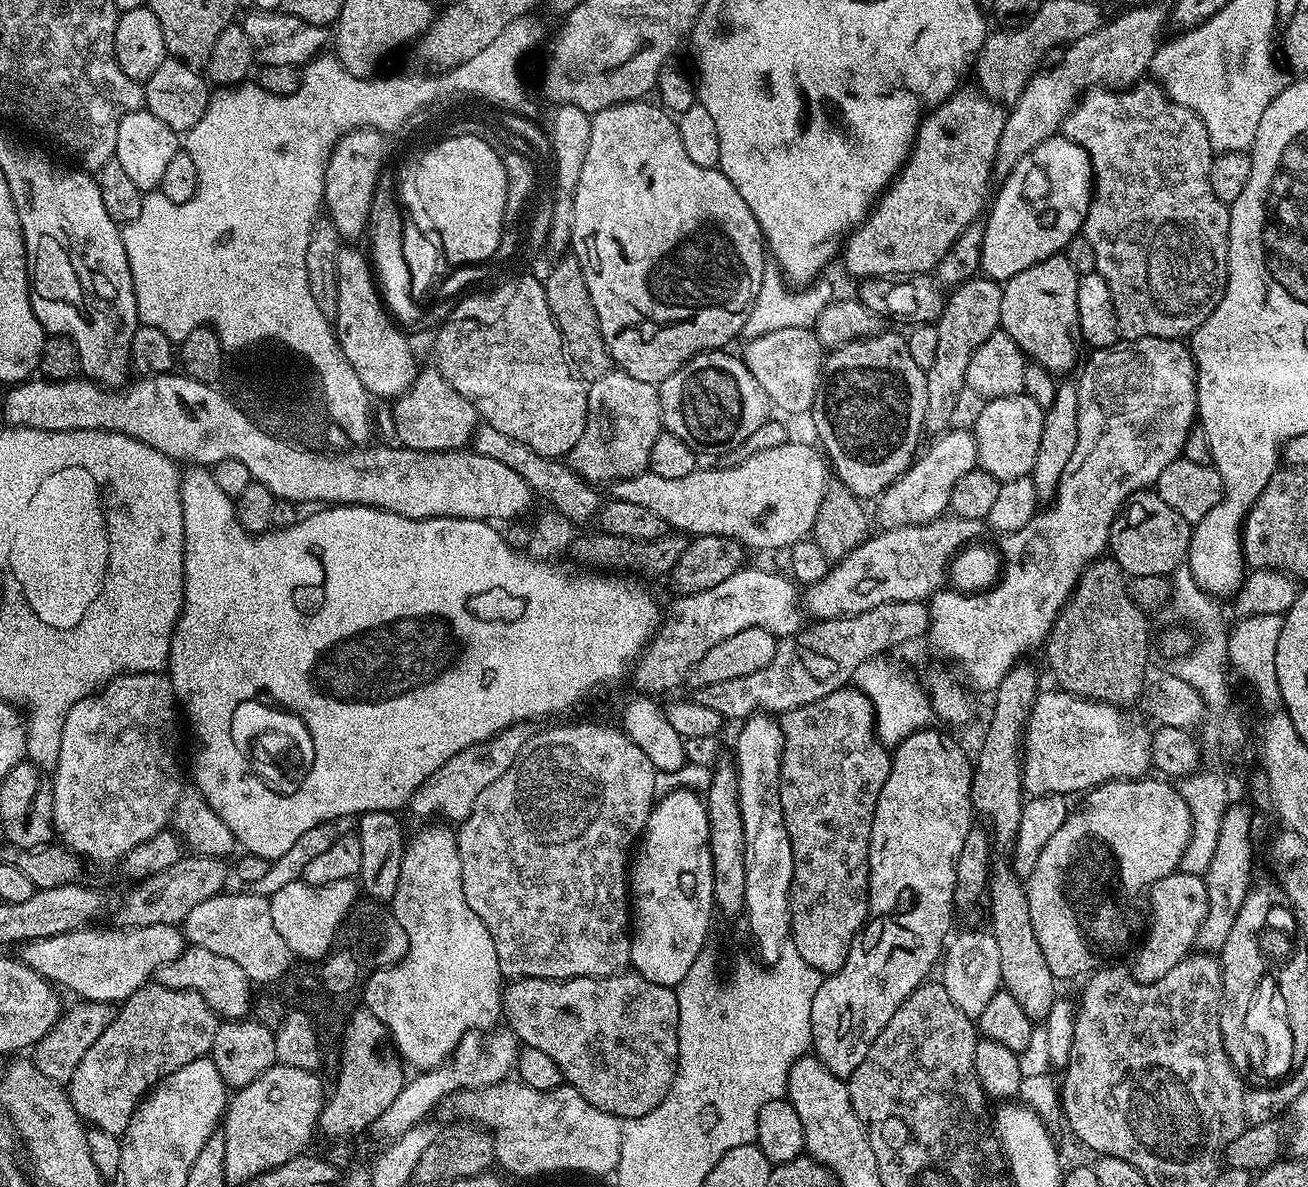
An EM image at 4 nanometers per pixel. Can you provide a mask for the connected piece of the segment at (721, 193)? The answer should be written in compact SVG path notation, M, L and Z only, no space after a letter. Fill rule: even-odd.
M629 100L627 104L615 104L591 117L590 144L573 196L574 216L570 248L582 266L586 290L590 290L590 302L594 302L602 338L619 371L630 374L630 378L639 378L642 382L659 386L663 380L670 378L670 374L674 374L674 370L681 368L699 352L723 349L736 335L739 337L743 333L746 318L754 306L754 298L758 298L758 286L762 286L766 245L762 230L758 226L758 218L750 214L750 206L746 206L742 194L734 190L734 182L730 182L730 178L726 178L726 174L722 174L719 167L707 168L695 164L682 147L682 134L678 134L676 120L655 103L648 103L644 100Z

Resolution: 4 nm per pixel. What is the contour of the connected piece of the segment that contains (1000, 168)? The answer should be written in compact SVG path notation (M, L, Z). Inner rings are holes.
M1132 8L1114 17L1109 24L1108 21L1101 23L1100 28L1086 34L1086 38L1078 38L1067 45L1062 62L1053 68L1037 71L1007 113L998 144L995 175L1007 176L1019 160L1034 150L1034 146L1057 135L1064 127L1064 119L1089 88L1103 86L1116 90L1137 83L1148 72L1156 49L1162 43L1160 31L1164 28L1164 20L1166 24L1165 9L1163 12L1160 8Z

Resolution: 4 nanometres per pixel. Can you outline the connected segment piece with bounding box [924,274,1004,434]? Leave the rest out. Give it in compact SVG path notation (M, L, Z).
M980 274L975 278L957 284L951 289L944 301L944 309L939 320L935 321L938 330L938 350L934 363L925 371L926 378L926 414L924 426L929 433L940 434L952 423L954 406L958 402L958 394L966 386L966 366L970 366L970 358L974 358L974 350L990 338L1000 328L1002 314L1003 287L997 281L989 280Z

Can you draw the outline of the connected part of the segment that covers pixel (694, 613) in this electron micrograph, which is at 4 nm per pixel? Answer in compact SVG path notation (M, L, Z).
M745 566L730 574L726 582L710 586L710 590L692 596L681 595L672 613L663 617L648 647L640 653L631 669L630 680L632 676L644 694L668 692L675 684L685 683L688 671L706 654L706 650L718 646L718 642L724 642L726 638L734 638L738 630L764 628L777 638L796 635L801 631L806 616L797 585L785 576L767 572L764 568Z

